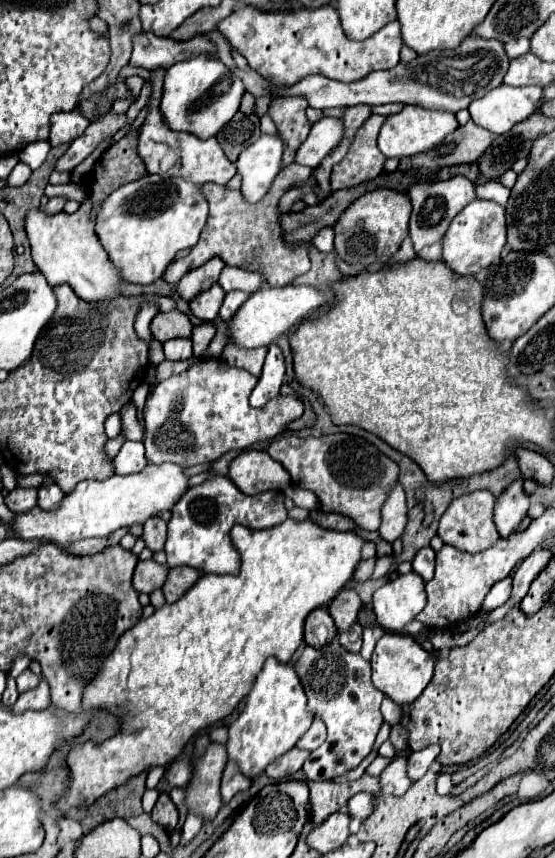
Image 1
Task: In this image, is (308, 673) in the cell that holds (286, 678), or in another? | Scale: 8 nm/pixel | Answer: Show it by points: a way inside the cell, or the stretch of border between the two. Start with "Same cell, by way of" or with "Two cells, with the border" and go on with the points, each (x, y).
Two cells, with the border (294, 664), (297, 675), (299, 676), (301, 683), (303, 684), (305, 695), (308, 699), (308, 708), (310, 709), (310, 712), (313, 713), (314, 718)

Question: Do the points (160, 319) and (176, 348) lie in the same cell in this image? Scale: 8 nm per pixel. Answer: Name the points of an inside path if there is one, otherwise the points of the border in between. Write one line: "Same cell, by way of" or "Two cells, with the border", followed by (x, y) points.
Two cells, with the border (163, 343), (165, 343), (165, 341), (170, 341), (171, 339), (191, 338)

